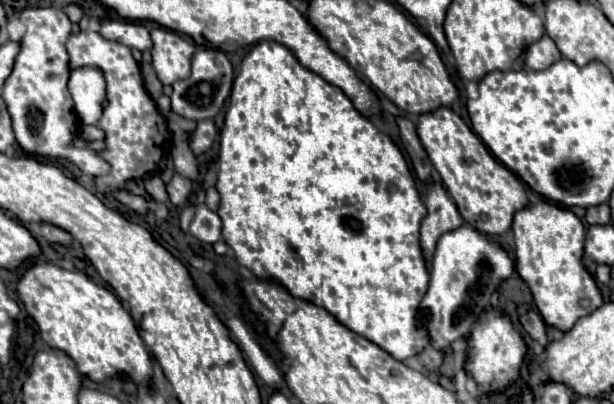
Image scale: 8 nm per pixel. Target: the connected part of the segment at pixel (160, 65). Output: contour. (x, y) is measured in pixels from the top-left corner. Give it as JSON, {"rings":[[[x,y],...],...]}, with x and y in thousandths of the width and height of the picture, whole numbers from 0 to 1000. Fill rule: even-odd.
{"rings":[[[262,64],[246,74],[246,99],[246,158],[259,198],[265,208],[282,208],[305,193],[311,178],[311,139],[318,134],[318,109],[301,89]]]}

